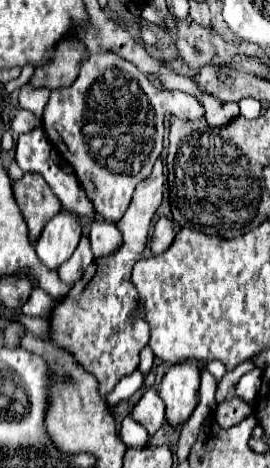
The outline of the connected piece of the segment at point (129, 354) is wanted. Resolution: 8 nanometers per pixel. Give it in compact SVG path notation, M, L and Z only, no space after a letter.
M157 160L153 174L137 184L133 200L125 216L117 222L123 236L123 244L109 256L97 258L83 274L79 282L69 290L61 302L55 304L49 316L49 338L59 348L71 352L75 360L97 378L99 394L107 396L117 382L137 370L139 352L149 344L149 322L145 318L131 320L139 306L137 288L131 282L131 270L135 262L143 258L147 246L149 228L163 198L163 164Z

